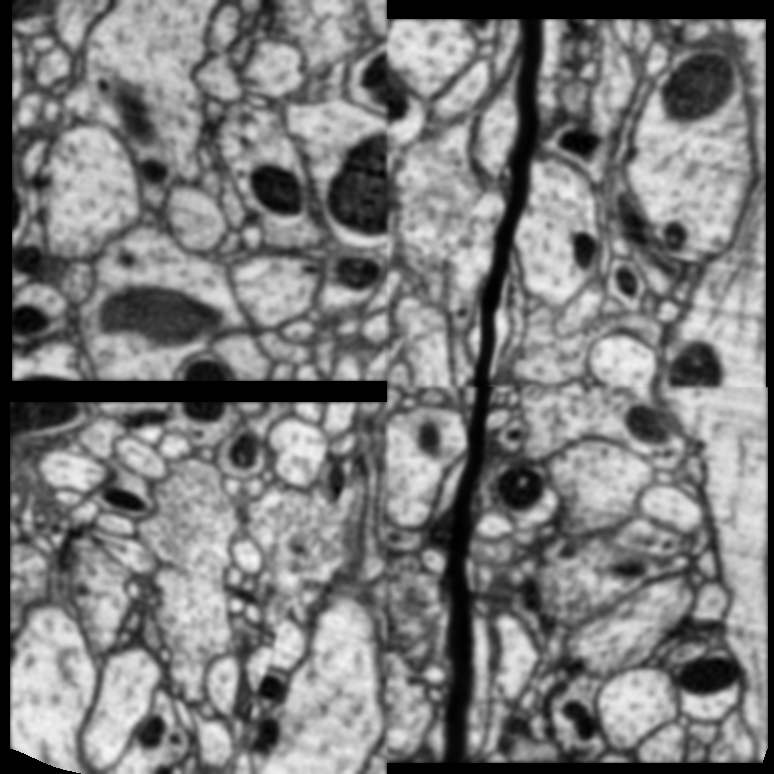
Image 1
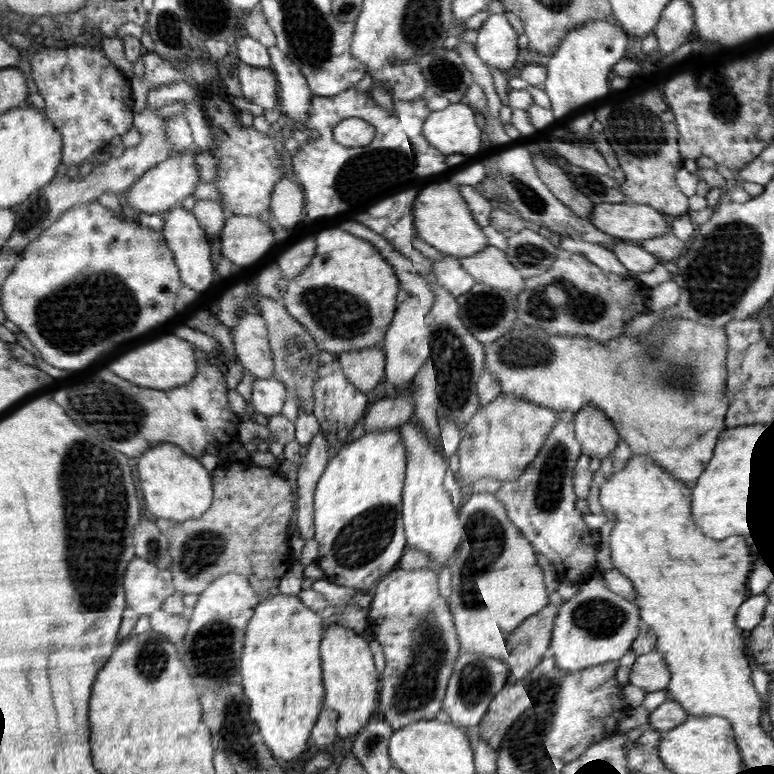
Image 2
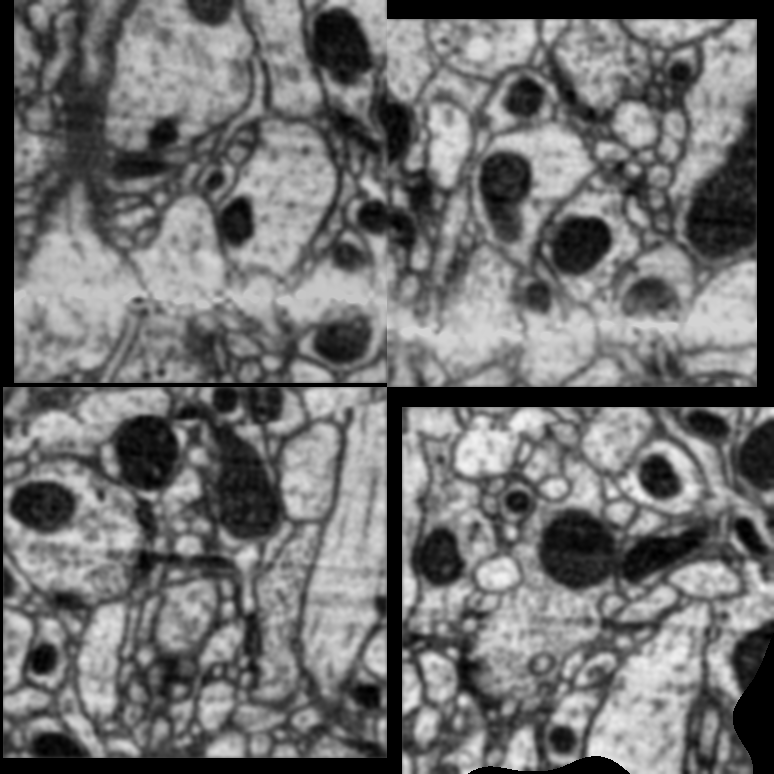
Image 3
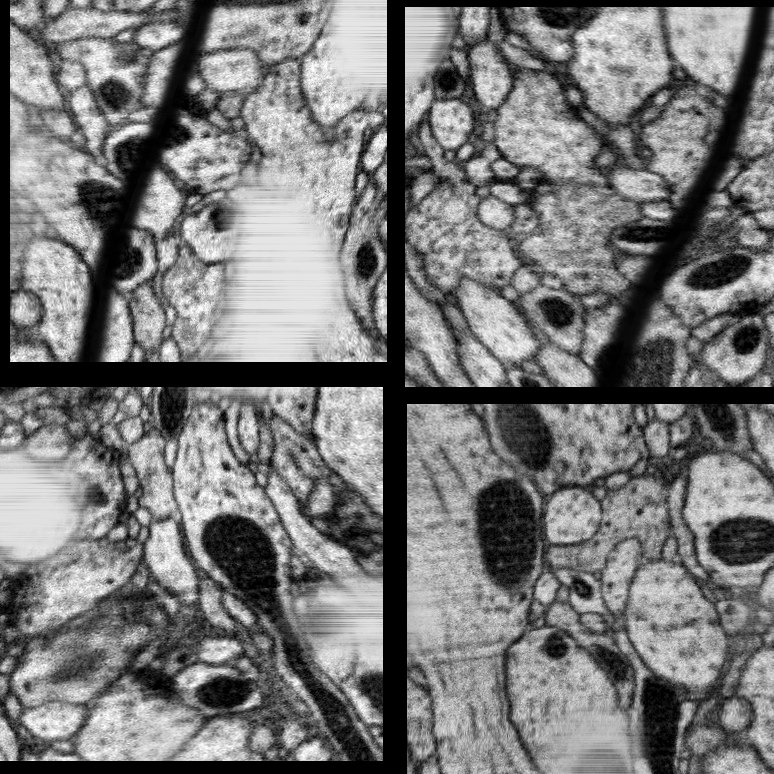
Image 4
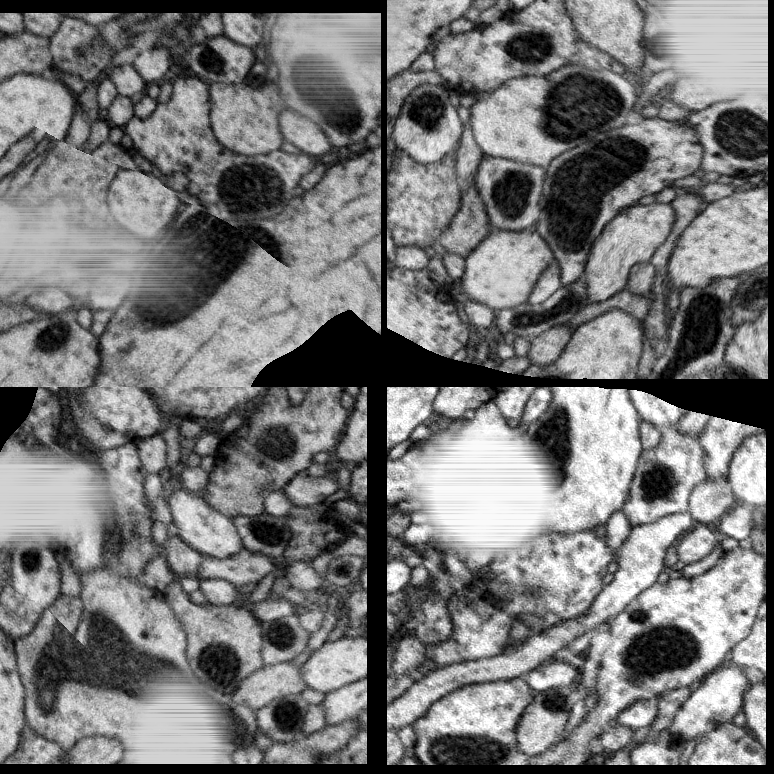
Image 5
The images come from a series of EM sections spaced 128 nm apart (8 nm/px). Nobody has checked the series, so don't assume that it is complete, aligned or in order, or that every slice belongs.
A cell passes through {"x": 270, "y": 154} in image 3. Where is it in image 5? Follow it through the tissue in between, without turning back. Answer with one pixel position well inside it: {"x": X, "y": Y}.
{"x": 739, "y": 231}

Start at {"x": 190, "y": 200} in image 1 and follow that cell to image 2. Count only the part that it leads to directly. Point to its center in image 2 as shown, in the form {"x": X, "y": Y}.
{"x": 598, "y": 436}

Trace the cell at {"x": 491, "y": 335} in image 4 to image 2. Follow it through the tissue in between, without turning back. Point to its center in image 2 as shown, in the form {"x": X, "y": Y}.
{"x": 444, "y": 222}

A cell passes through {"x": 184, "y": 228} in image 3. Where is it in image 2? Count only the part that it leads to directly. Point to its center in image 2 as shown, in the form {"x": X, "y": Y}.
{"x": 177, "y": 485}

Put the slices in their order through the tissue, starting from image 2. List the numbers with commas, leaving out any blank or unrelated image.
2, 5, 4, 1, 3

